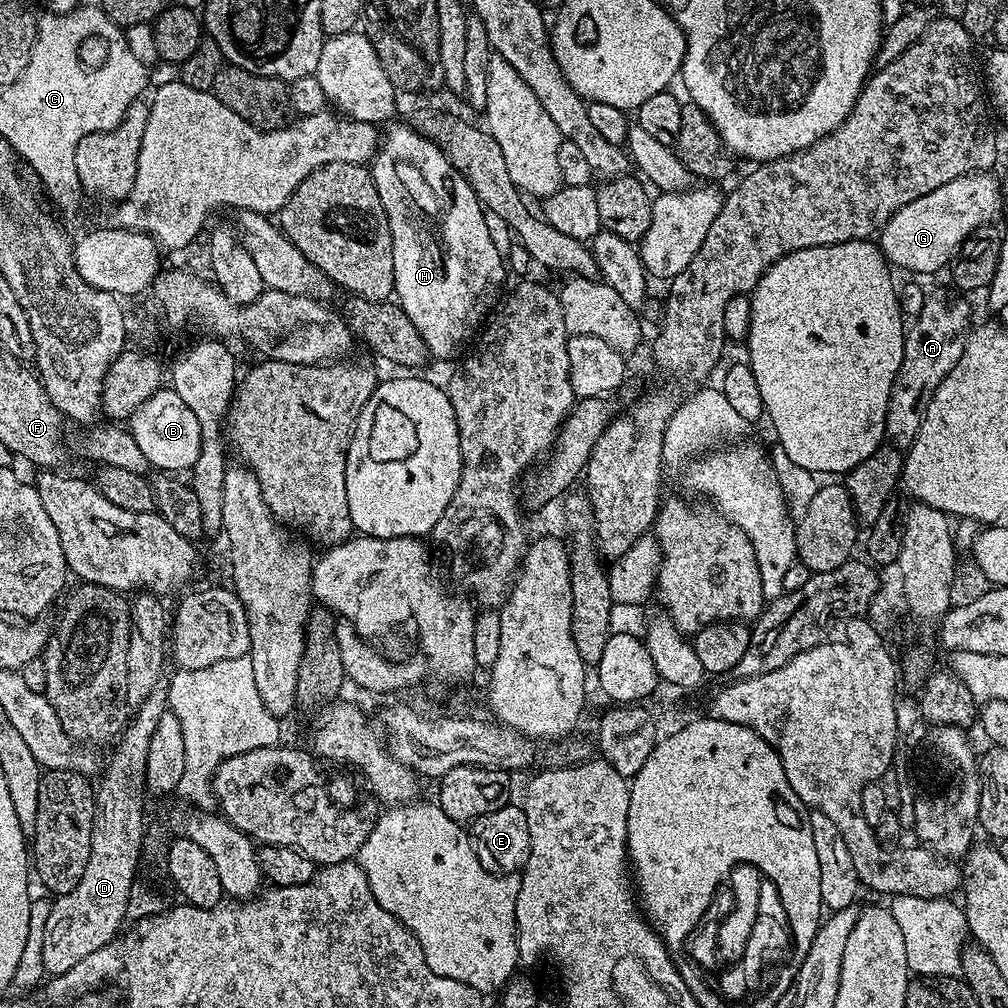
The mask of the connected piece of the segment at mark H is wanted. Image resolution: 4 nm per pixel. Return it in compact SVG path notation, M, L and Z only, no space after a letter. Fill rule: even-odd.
M395 124L391 125L393 128L388 133L386 131L383 133L382 143L370 164L372 181L378 190L378 198L382 198L382 206L386 210L386 218L390 222L390 234L394 238L394 286L396 287L394 296L400 309L406 314L406 318L410 318L410 322L414 322L414 326L418 329L418 334L422 334L422 342L426 342L431 357L436 359L437 356L440 360L452 360L455 356L460 358L465 355L466 349L473 343L477 333L481 331L486 317L497 307L496 295L499 294L500 287L504 284L506 260L505 257L498 254L498 249L494 246L493 239L490 238L490 233L486 228L486 218L484 217L486 209L480 203L475 190L468 184L463 173L451 164L444 150L435 140L424 136L415 127L407 128L404 124Z

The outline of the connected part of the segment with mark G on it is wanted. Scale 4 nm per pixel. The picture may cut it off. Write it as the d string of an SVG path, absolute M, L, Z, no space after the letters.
M974 172L970 176L963 176L962 178L954 178L954 182L946 182L946 186L938 186L938 190L930 190L930 194L922 194L922 198L914 198L914 202L910 202L906 206L902 206L897 212L894 213L894 215L891 216L887 222L879 229L878 237L880 236L880 240L878 239L878 247L881 252L884 254L884 259L888 261L889 265L893 269L896 268L905 268L908 272L936 272L939 270L939 268L947 269L949 265L952 263L952 257L955 256L956 252L960 249L960 243L964 241L964 239L971 234L973 230L976 228L983 228L985 226L991 225L993 223L992 219L995 218L996 215L998 215L1000 212L1000 184L998 181L995 180L994 177L992 177L992 174L989 174L988 172Z

